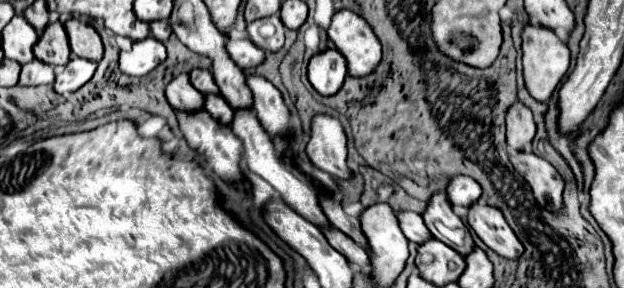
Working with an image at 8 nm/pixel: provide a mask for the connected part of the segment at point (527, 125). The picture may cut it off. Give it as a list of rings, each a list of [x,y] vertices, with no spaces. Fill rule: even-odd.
[[[521,102],[515,104],[515,108],[511,108],[511,112],[507,112],[507,146],[511,154],[517,152],[527,152],[533,144],[537,126],[533,120],[533,114],[527,106],[523,106]]]

